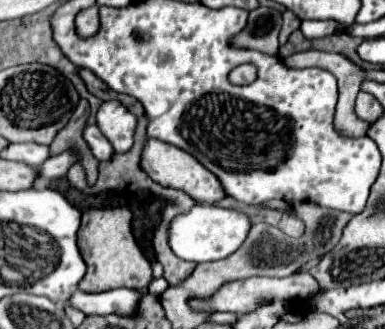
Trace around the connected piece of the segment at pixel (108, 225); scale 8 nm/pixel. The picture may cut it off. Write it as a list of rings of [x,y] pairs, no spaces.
[[[88,208],[82,212],[82,224],[78,230],[78,248],[86,262],[86,274],[78,288],[82,292],[106,292],[114,288],[148,288],[152,280],[152,268],[142,250],[138,248],[130,232],[132,214],[128,208]]]

